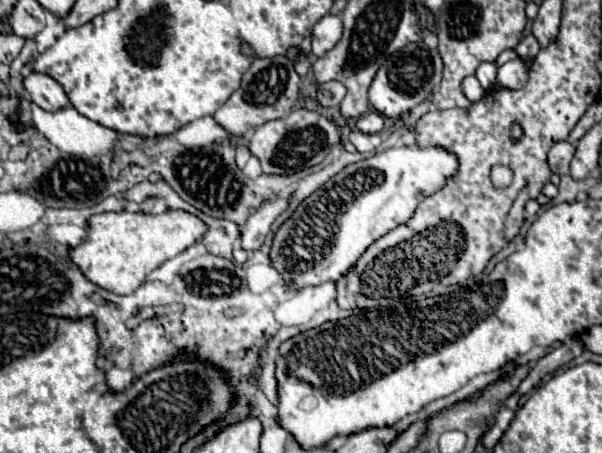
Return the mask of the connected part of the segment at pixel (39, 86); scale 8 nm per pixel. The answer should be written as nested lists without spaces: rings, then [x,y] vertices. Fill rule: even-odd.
[[[32,72],[24,80],[24,88],[30,92],[30,100],[46,112],[56,112],[68,104],[68,96],[64,88],[48,74]]]

